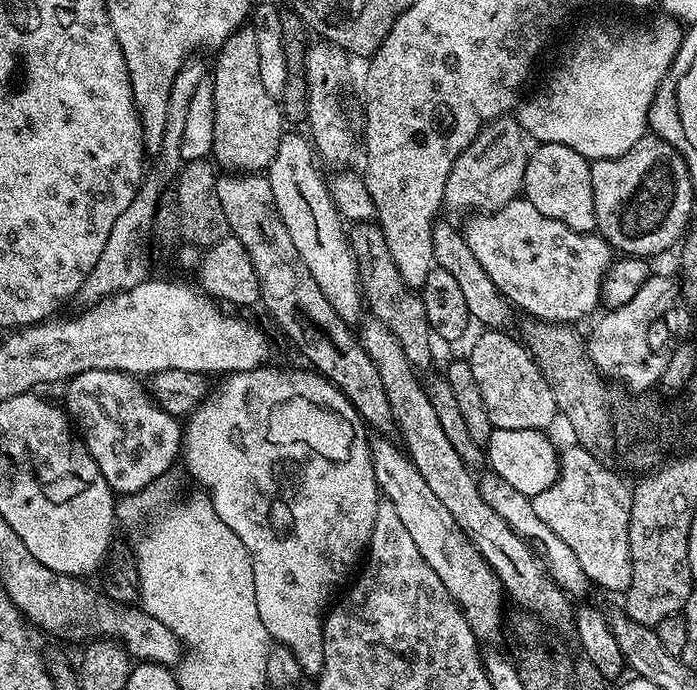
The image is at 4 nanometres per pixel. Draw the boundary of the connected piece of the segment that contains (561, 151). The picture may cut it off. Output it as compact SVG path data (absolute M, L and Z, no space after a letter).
M540 144L533 147L524 171L522 192L531 204L546 214L546 218L554 218L570 226L570 230L596 232L592 166L585 156L578 154L578 150L570 150L570 146L561 144Z

